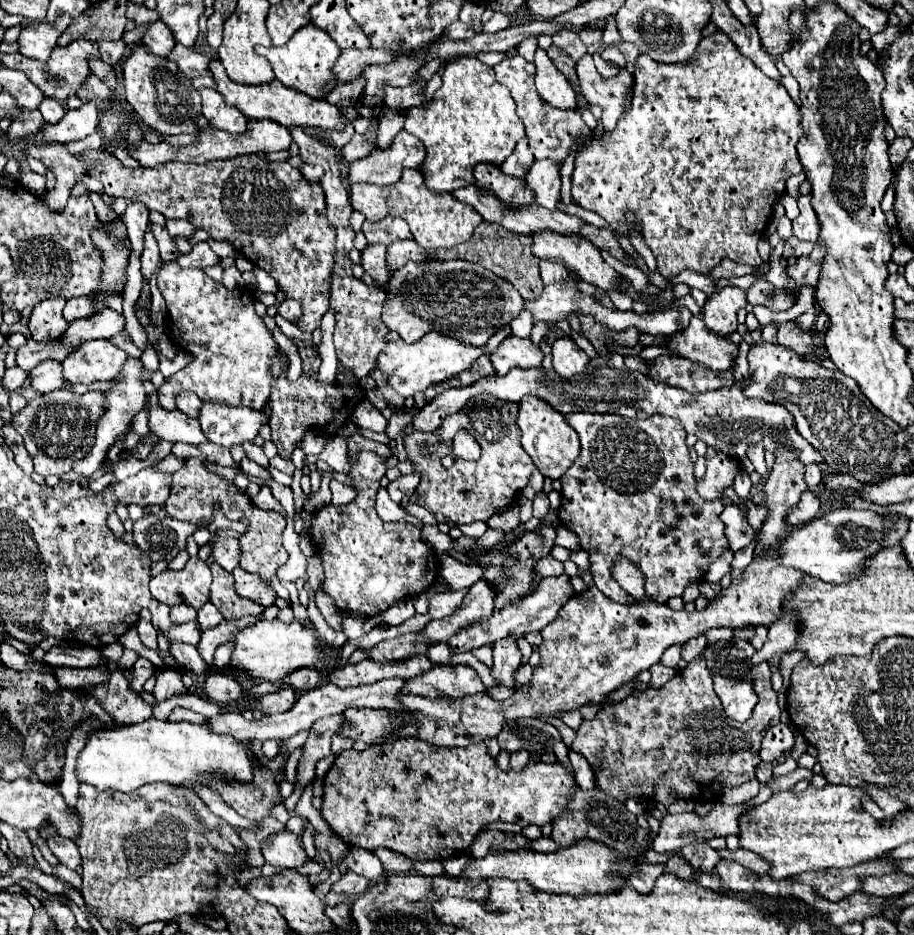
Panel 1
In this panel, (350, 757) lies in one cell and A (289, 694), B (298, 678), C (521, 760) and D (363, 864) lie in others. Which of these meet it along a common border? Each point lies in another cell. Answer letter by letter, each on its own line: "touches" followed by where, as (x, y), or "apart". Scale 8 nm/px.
A: apart
B: apart
C: touches (522, 769)
D: touches (362, 847)

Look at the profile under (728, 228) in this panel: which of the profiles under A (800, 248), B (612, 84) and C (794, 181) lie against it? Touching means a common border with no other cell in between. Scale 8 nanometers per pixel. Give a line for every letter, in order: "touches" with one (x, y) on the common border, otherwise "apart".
A: apart
B: touches (627, 107)
C: touches (789, 177)

